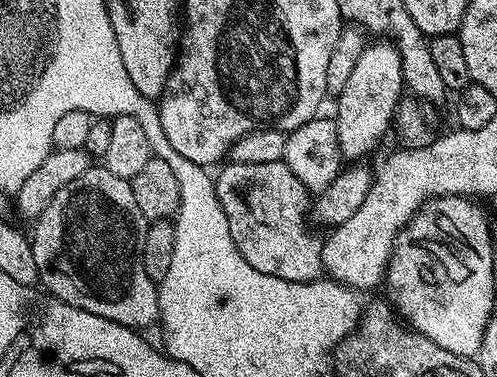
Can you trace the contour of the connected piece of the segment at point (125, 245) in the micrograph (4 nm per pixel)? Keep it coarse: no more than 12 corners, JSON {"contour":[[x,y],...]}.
{"contour":[[92,165],[30,232],[46,294],[136,329],[159,323],[149,220]]}

